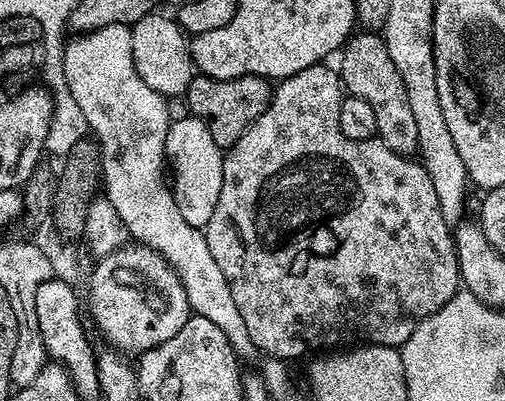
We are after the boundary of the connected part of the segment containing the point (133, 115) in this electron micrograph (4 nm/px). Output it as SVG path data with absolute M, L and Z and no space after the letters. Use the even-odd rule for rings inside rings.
M115 23L106 25L97 31L80 33L76 40L65 46L65 73L66 82L70 87L70 93L78 101L83 116L88 122L88 130L94 136L95 142L100 145L100 169L102 172L102 191L114 205L120 220L124 222L129 236L139 243L155 247L160 255L163 255L182 281L186 289L188 306L195 314L206 317L206 321L214 321L222 333L230 341L230 345L236 350L241 360L247 361L251 355L257 354L254 341L250 341L250 333L246 333L246 321L242 321L242 313L238 313L238 305L234 305L234 293L230 293L230 285L226 277L222 277L222 269L214 261L210 254L210 245L206 245L206 237L203 230L182 217L178 211L173 188L164 184L164 169L166 173L166 135L170 124L168 117L169 100L164 98L150 86L142 81L134 65L134 57L131 55L131 26Z

